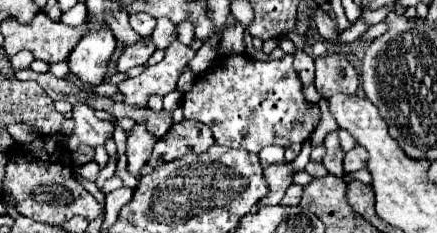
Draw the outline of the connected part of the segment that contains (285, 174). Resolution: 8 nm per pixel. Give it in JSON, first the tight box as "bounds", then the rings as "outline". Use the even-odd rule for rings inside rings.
{"bounds":[261,163,297,205],"outline":[[[275,163],[265,169],[265,179],[269,183],[269,197],[261,201],[261,205],[277,205],[281,203],[285,191],[289,185],[293,185],[293,175],[297,171],[291,167],[291,163]]]}

